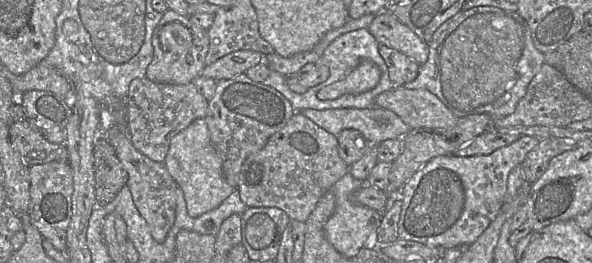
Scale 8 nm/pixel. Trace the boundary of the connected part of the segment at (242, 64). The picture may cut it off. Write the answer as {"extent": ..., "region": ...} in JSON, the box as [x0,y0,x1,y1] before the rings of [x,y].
{"extent":[200,50,264,82],"region":[[[238,50],[220,58],[211,65],[206,65],[200,75],[212,78],[217,82],[230,80],[263,63],[264,57],[263,54],[252,50]]]}

